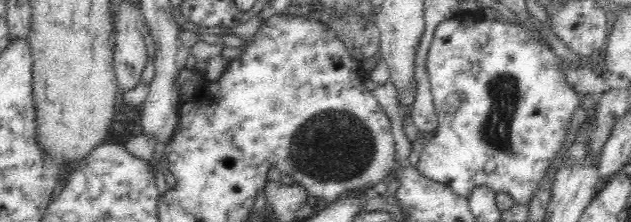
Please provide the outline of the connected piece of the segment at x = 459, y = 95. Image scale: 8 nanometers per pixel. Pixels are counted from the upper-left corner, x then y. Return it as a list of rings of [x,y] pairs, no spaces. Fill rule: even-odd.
[[[456,17],[439,23],[433,33],[433,39],[429,47],[426,59],[426,69],[429,75],[430,89],[432,92],[433,106],[435,115],[438,118],[438,126],[434,129],[434,135],[425,143],[416,165],[416,170],[424,177],[432,181],[451,187],[456,195],[468,197],[472,189],[479,185],[487,185],[496,192],[509,193],[516,204],[529,205],[532,196],[539,190],[539,185],[547,178],[547,173],[551,170],[551,163],[559,154],[563,141],[567,138],[571,125],[573,124],[573,115],[581,107],[583,97],[576,92],[565,78],[565,68],[562,62],[547,44],[542,44],[535,40],[522,26],[503,21],[502,19],[488,20],[466,19],[466,17]]]

